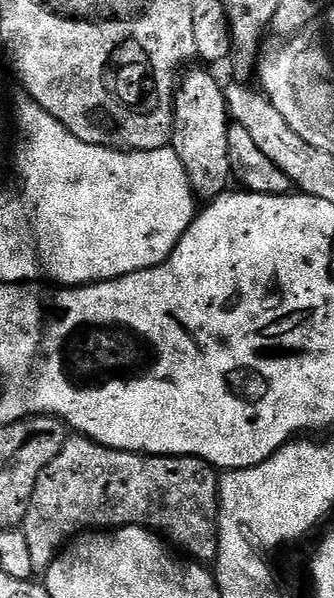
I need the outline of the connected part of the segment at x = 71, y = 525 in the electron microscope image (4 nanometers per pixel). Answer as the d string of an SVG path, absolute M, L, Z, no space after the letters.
M67 437L60 456L40 472L26 521L20 529L28 540L32 568L44 572L62 553L75 536L83 532L105 532L120 526L143 526L152 530L167 543L179 546L183 555L199 564L210 564L218 557L218 479L219 471L203 458L171 456L169 454L133 454L113 450L90 438Z

